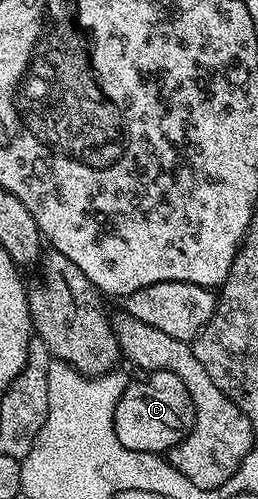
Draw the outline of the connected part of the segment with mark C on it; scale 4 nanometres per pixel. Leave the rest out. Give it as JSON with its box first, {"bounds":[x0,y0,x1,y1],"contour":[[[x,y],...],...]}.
{"bounds":[115,371,195,455],"contour":[[[160,371],[140,378],[140,381],[132,380],[128,384],[127,390],[123,392],[123,398],[115,404],[115,434],[125,447],[133,451],[163,455],[174,450],[176,445],[187,438],[189,431],[195,426],[195,408],[189,399],[189,391],[185,391],[185,383],[181,383],[177,375],[169,371]]]}

